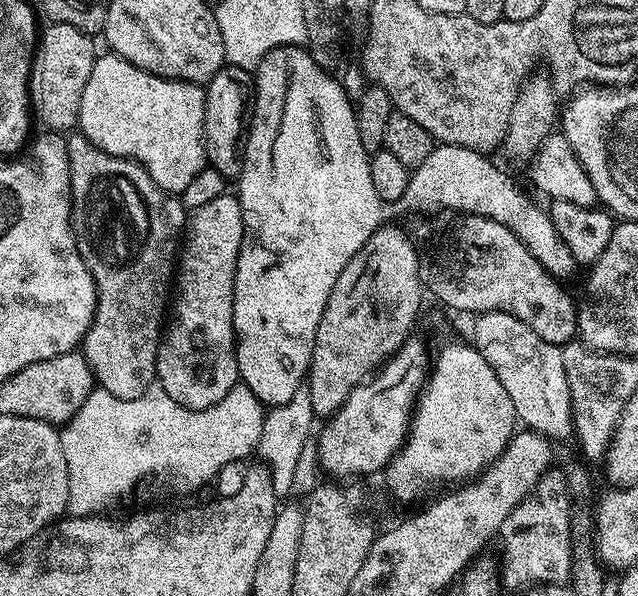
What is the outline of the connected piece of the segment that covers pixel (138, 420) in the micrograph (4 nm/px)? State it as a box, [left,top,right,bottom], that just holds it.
[60,383,267,517]

